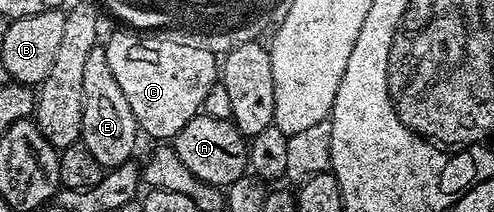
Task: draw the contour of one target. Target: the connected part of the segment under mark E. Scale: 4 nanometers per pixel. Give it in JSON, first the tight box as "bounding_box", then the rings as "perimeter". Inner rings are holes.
{"bounding_box":[80,46,139,170],"perimeter":[[[98,46],[91,50],[83,73],[83,130],[80,143],[85,144],[87,150],[91,150],[91,154],[95,154],[97,161],[108,170],[134,159],[137,136],[139,129],[135,114],[131,114],[127,97],[123,95],[123,90],[119,90],[119,82],[115,82],[115,73],[107,62],[104,47]]]}

